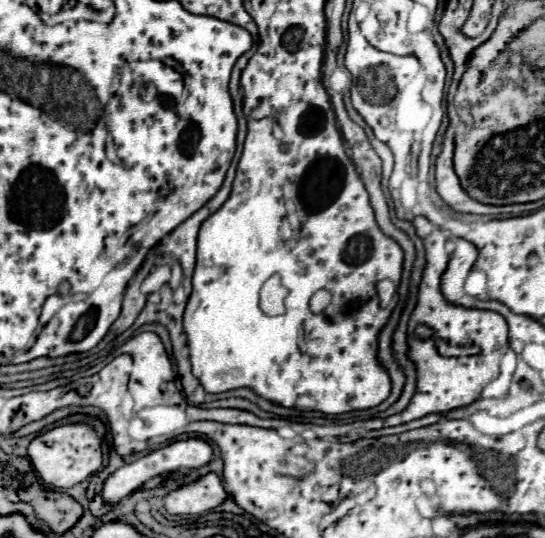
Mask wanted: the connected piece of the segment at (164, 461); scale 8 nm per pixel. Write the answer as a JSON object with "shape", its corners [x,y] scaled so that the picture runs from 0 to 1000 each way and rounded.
{"shape":[[[338,816],[338,820],[319,820],[290,838],[279,838],[264,849],[257,849],[253,857],[246,861],[235,861],[228,868],[220,868],[217,875],[209,875],[194,894],[191,894],[191,928],[198,935],[217,935],[224,931],[231,920],[239,920],[242,913],[250,913],[253,905],[261,905],[272,890],[286,887],[286,883],[297,883],[297,879],[312,879],[312,875],[327,875],[327,872],[367,872],[374,864],[382,864],[389,853],[389,831],[374,820],[374,816]]]}

